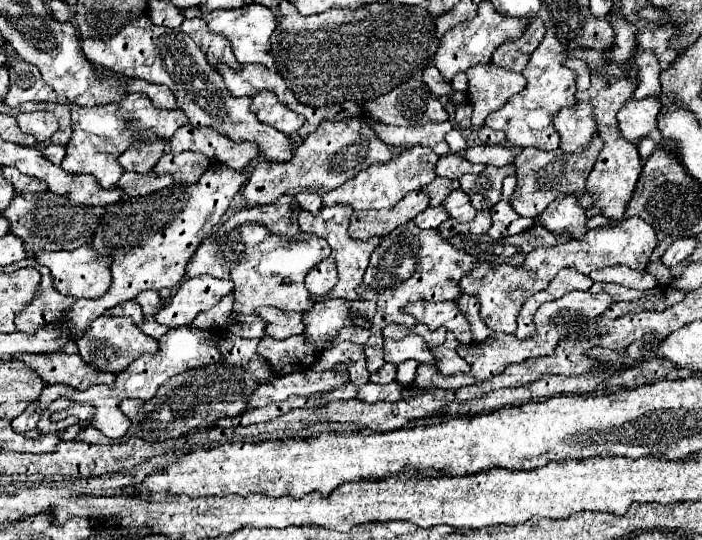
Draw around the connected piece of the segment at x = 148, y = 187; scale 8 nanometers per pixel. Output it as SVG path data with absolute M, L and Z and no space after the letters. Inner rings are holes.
M153 171L145 173L145 175L123 173L121 179L117 181L117 187L121 187L123 195L127 195L127 197L139 197L139 195L155 193L171 183L173 183L173 175L155 175Z

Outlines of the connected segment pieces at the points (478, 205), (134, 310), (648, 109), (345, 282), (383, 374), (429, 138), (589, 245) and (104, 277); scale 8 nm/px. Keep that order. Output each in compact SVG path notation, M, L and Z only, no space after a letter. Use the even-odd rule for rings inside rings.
M487 167L481 175L463 175L461 189L471 197L477 211L491 209L501 201L501 183L505 177L515 175L515 167Z
M125 301L125 303L119 303L117 307L113 307L113 311L109 311L111 315L121 315L121 317L131 317L137 325L143 321L143 311L141 311L141 305L137 305L135 301Z
M629 99L619 111L621 137L629 143L637 143L657 127L657 113L661 105L655 99Z
M325 205L321 209L319 215L313 215L309 211L301 211L299 213L299 227L305 233L315 233L319 237L323 237L329 247L331 247L331 257L335 259L337 271L339 271L339 281L337 285L329 291L327 297L341 297L341 299L357 299L355 287L361 283L363 273L369 265L369 255L375 251L375 247L379 245L379 237L371 237L367 241L361 239L353 239L349 237L349 217L351 217L351 209L349 205Z
M385 363L377 373L373 373L369 381L372 383L379 383L379 385L385 385L385 383L391 383L395 379L395 373L397 373L397 367L391 365L391 363Z
M449 121L445 123L425 123L419 127L393 127L393 125L375 125L375 133L385 141L387 145L425 145L431 147L437 155L449 153L449 147L445 143L445 135L453 129Z
M627 217L617 227L599 227L587 231L581 239L571 239L567 243L555 247L539 247L533 249L525 257L523 267L511 265L493 265L487 261L475 263L473 271L467 273L459 281L461 293L469 293L481 301L481 319L487 323L491 331L515 333L515 319L523 307L523 303L533 297L537 291L543 291L563 267L573 267L579 273L589 275L595 269L603 269L609 265L625 265L637 271L645 271L651 253L655 251L659 239L651 225L647 225L641 217Z
M81 245L75 251L55 251L55 253L41 253L37 257L37 261L45 267L49 267L53 281L55 281L55 289L61 295L69 295L69 297L85 297L85 299L97 299L101 297L101 293L105 293L111 285L111 275L109 275L109 265L111 259L109 257L101 257L93 251L91 245Z

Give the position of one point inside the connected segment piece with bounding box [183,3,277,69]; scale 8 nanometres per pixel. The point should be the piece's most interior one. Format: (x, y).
(248, 28)

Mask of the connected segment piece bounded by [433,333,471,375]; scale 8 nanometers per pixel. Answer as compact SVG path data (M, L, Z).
M453 333L447 335L447 341L441 345L441 347L435 347L433 349L433 355L437 359L437 369L443 373L443 375L455 375L455 373L469 373L471 367L465 359L461 359L457 355L457 347L459 347L459 341L455 337L451 337Z

